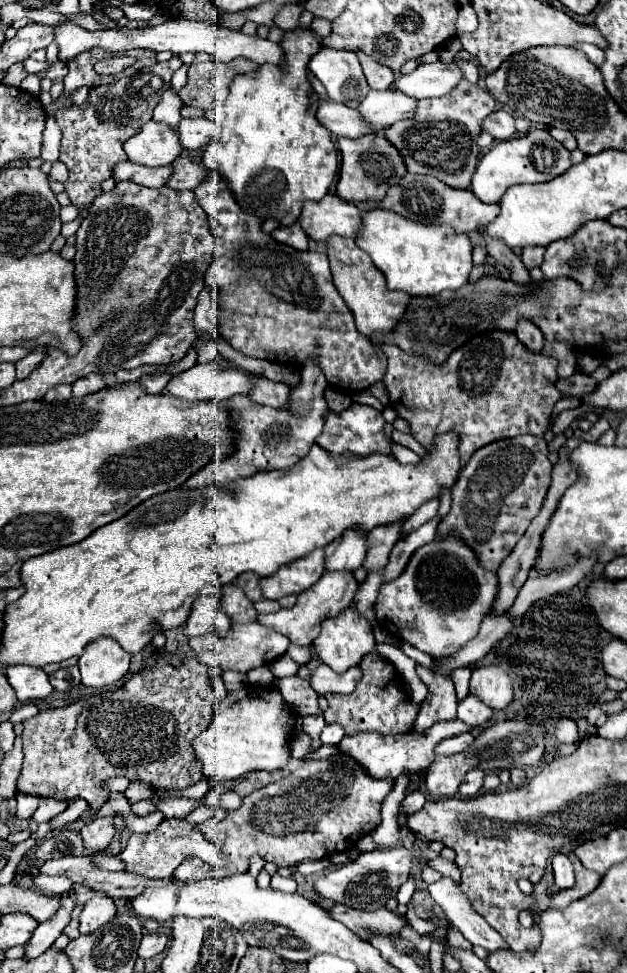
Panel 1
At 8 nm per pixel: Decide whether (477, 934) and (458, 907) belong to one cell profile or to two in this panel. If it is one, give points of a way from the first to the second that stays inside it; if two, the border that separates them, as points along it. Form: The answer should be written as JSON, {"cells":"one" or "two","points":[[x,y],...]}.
{"cells":"one","points":[[472,933]]}

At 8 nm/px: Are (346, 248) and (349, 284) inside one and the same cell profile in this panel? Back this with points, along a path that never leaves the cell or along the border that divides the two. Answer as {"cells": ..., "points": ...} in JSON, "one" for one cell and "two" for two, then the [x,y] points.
{"cells":"one","points":[[334,262]]}

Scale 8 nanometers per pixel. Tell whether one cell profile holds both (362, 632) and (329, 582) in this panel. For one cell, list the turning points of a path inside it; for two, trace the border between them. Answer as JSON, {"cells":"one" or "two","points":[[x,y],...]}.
{"cells":"two","points":[[312,648],[314,639],[320,634],[322,621],[325,621],[328,617],[335,617],[338,613],[342,612],[342,609],[352,606]]}

